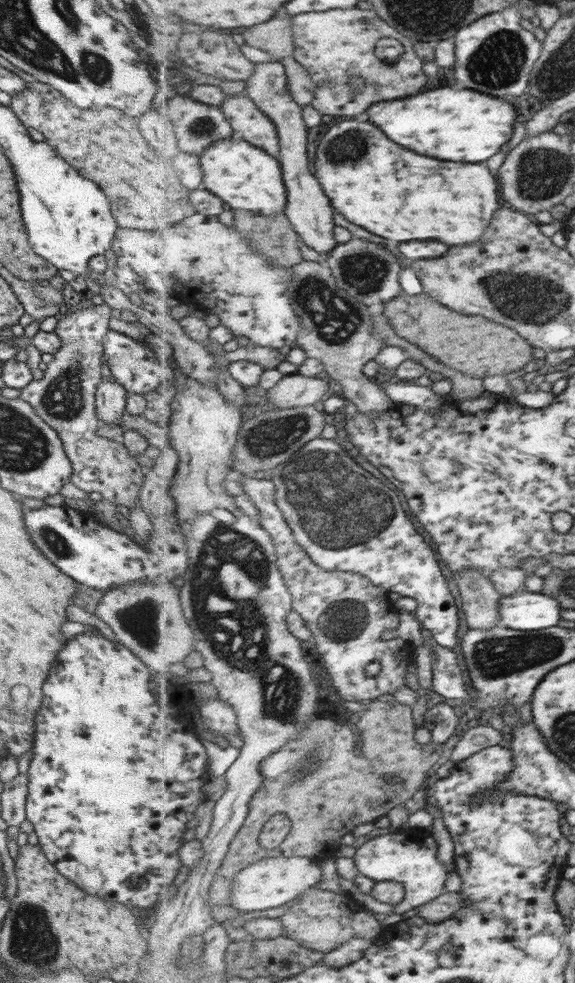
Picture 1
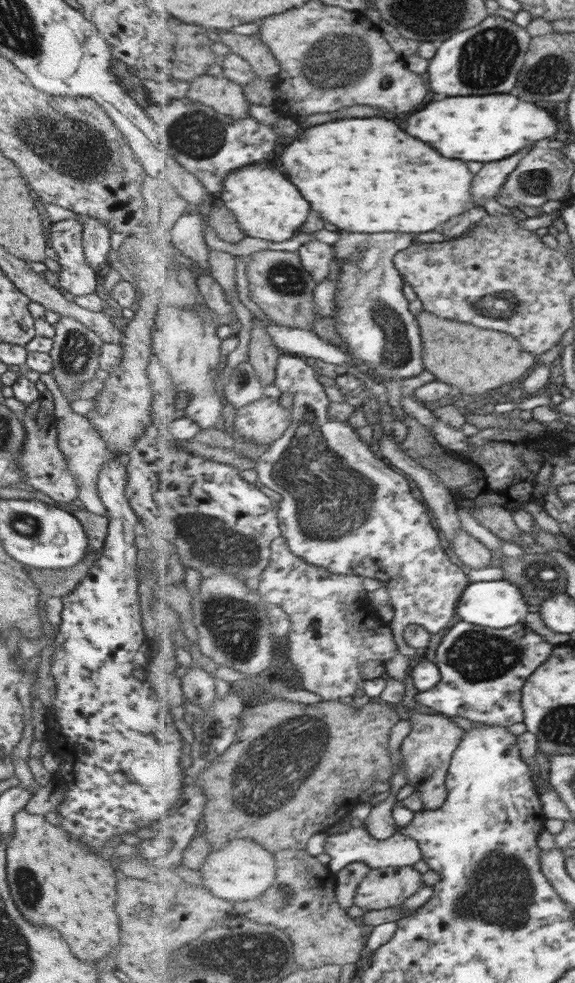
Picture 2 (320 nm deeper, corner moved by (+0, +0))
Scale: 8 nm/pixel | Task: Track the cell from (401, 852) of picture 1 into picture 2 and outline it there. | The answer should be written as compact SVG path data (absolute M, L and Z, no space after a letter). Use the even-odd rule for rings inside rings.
M366 827L351 828L344 833L322 836L324 853L331 858L329 867L333 873L338 873L354 862L366 862L370 868L387 867L412 867L419 860L423 860L423 849L419 847L419 841L397 832L395 836L387 840L375 840Z

